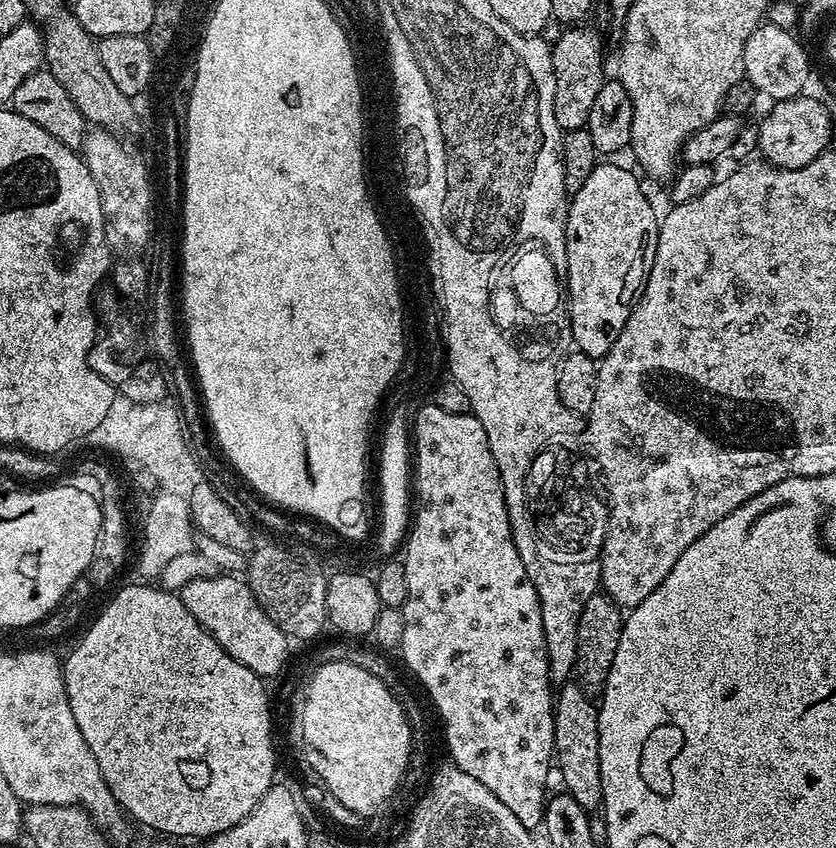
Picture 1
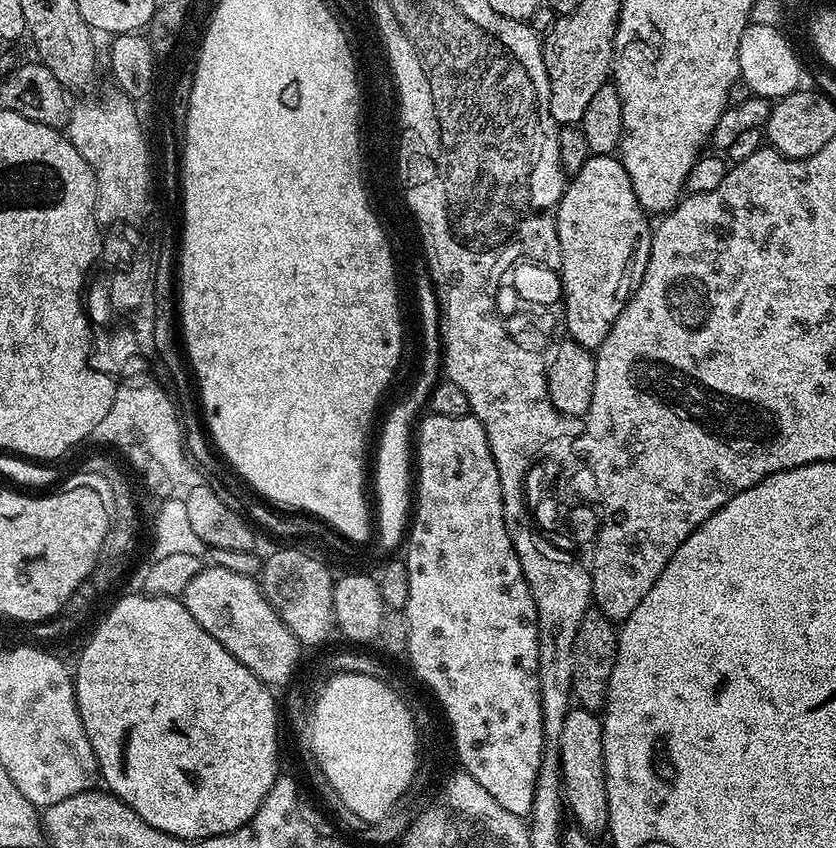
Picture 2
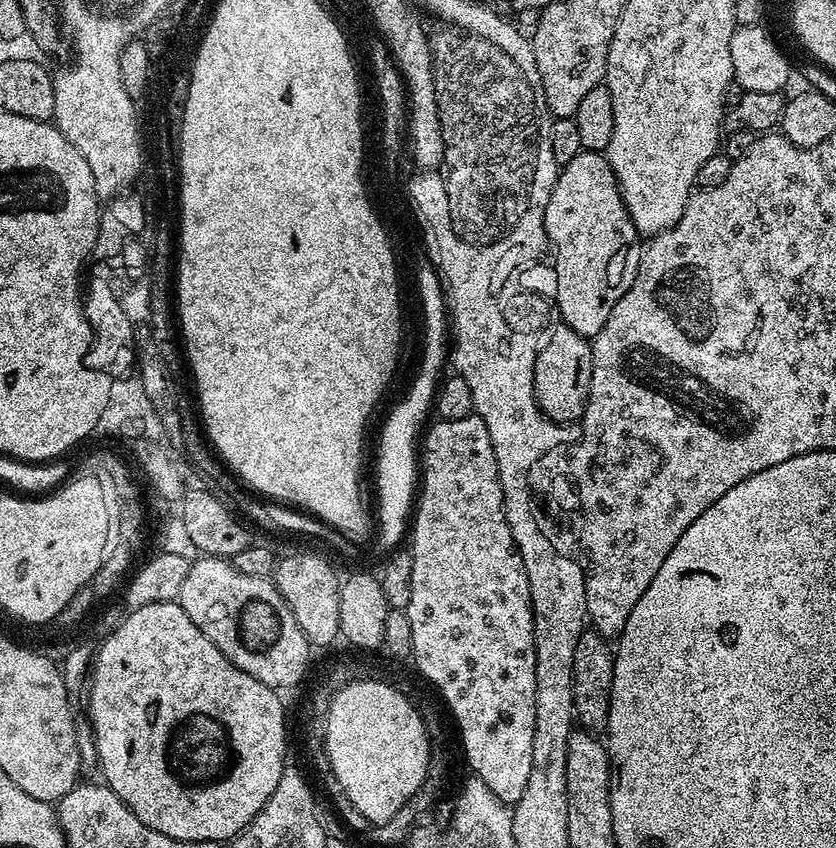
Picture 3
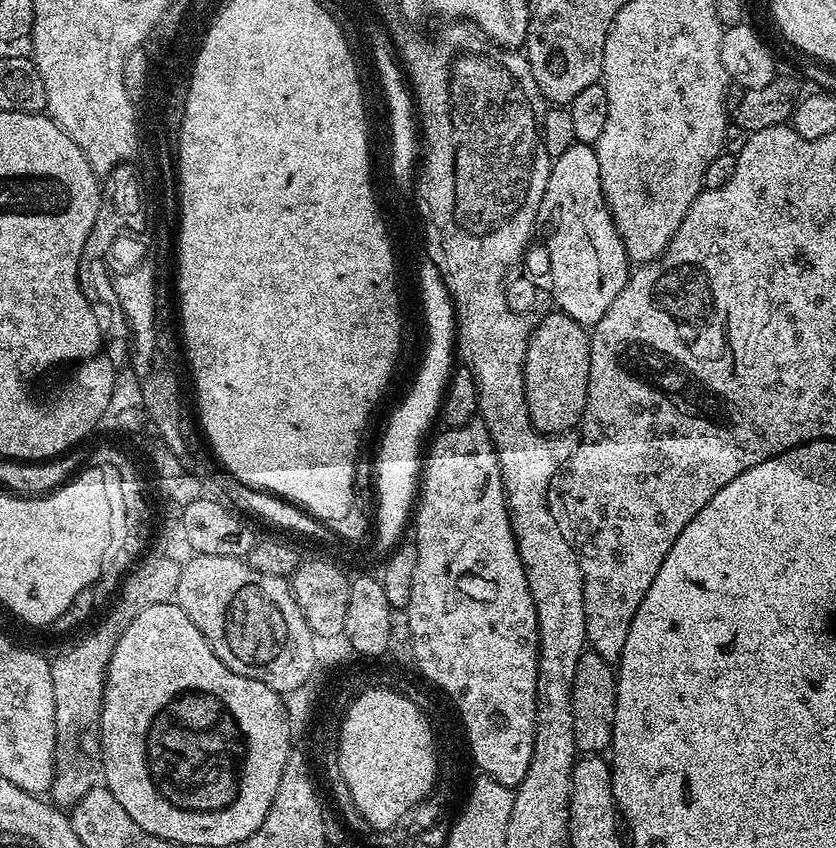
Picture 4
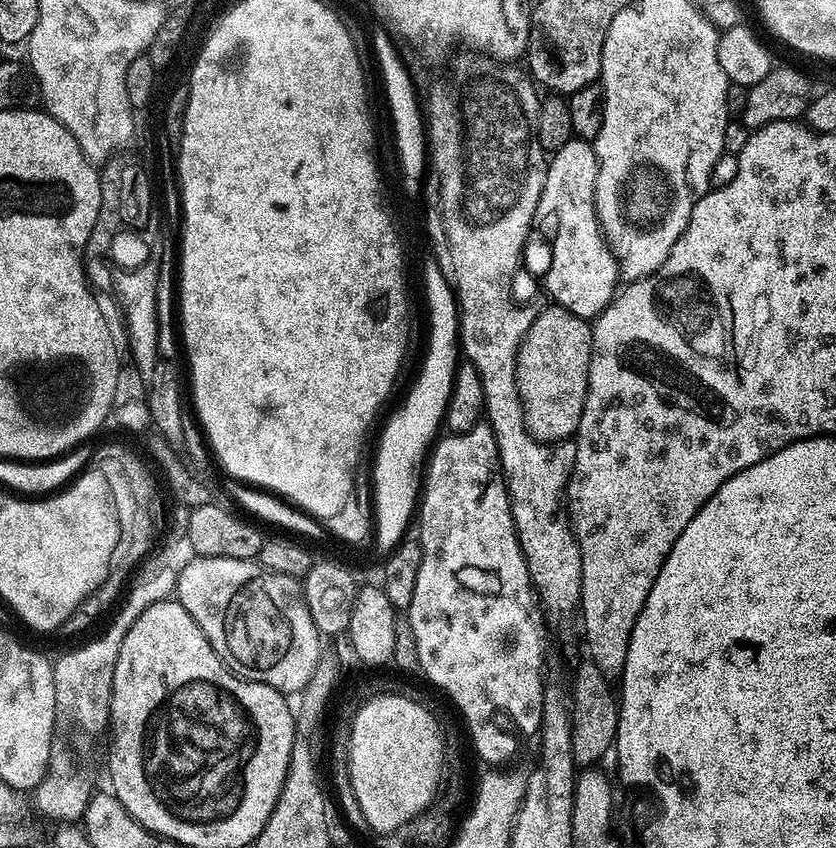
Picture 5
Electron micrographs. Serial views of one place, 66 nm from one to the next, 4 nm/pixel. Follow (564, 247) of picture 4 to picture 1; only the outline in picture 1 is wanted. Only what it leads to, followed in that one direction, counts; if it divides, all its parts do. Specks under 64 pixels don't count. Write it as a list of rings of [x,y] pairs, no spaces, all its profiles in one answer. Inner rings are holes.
[[[597,163],[596,168],[590,170],[590,178],[582,182],[578,191],[571,193],[568,216],[564,220],[568,267],[566,303],[568,319],[572,326],[571,343],[579,351],[593,358],[603,358],[610,350],[610,346],[618,342],[618,334],[622,326],[626,326],[626,318],[630,318],[632,308],[640,295],[640,289],[644,286],[646,257],[655,249],[656,239],[660,233],[658,212],[656,216],[643,186],[640,185],[641,177],[633,172],[620,164]]]

